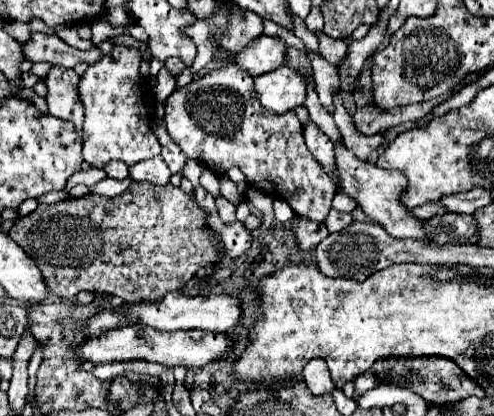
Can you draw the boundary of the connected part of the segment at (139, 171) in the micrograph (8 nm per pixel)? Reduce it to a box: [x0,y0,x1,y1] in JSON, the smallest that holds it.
[129,157,172,185]

